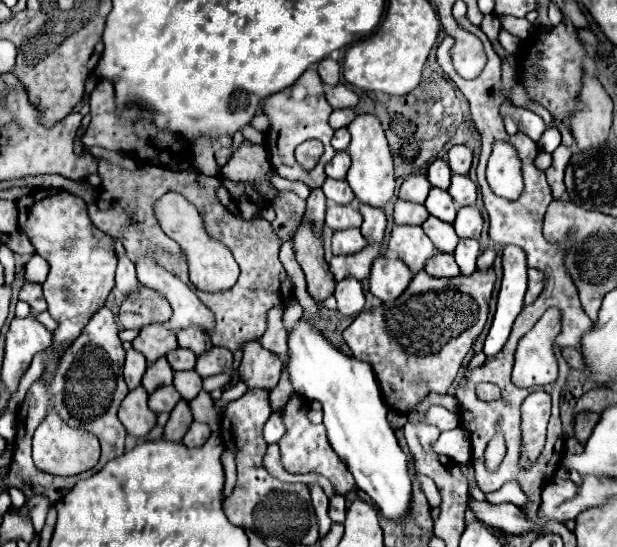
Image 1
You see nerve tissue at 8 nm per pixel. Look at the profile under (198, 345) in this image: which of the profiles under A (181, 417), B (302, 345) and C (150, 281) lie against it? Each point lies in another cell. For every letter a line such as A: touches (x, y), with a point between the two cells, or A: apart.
A: apart
B: apart
C: touches (195, 326)

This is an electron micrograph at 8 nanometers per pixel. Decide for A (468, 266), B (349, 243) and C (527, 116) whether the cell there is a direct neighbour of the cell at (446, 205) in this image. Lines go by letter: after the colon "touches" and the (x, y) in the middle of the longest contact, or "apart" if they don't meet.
A: apart
B: apart
C: apart

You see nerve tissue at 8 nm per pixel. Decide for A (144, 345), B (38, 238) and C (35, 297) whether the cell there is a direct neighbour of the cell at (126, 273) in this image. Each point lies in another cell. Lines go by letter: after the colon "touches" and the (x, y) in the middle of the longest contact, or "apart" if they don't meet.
A: apart
B: touches (114, 272)
C: apart

